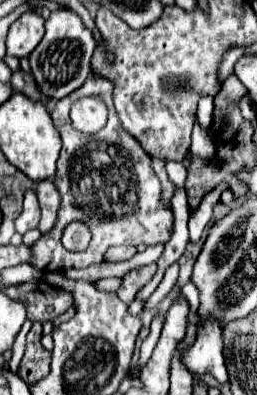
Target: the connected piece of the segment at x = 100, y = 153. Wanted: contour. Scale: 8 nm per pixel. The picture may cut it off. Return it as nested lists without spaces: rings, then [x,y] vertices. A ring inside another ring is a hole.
[[[87,78],[79,90],[55,102],[51,118],[63,140],[61,156],[57,160],[57,172],[53,178],[61,194],[61,210],[53,230],[43,234],[41,244],[31,246],[29,264],[41,272],[63,272],[69,268],[87,268],[91,264],[101,264],[111,246],[149,246],[157,242],[167,242],[173,228],[171,206],[159,202],[161,184],[151,170],[151,158],[147,158],[135,138],[131,138],[121,128],[121,122],[113,112],[111,84]],[[87,96],[101,98],[109,108],[107,126],[101,130],[101,144],[89,144],[91,136],[79,134],[69,120],[71,106]],[[73,220],[87,222],[93,232],[91,244],[83,252],[71,252],[61,244],[63,230]]]

